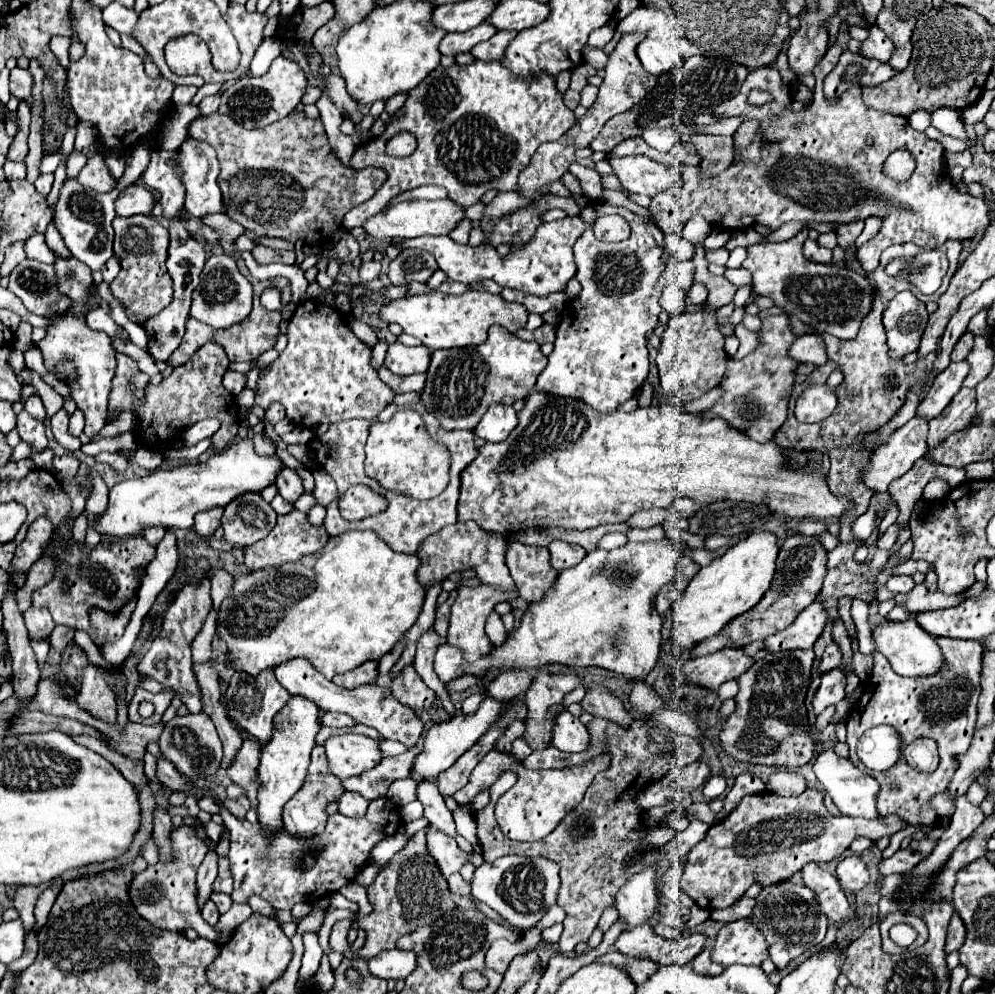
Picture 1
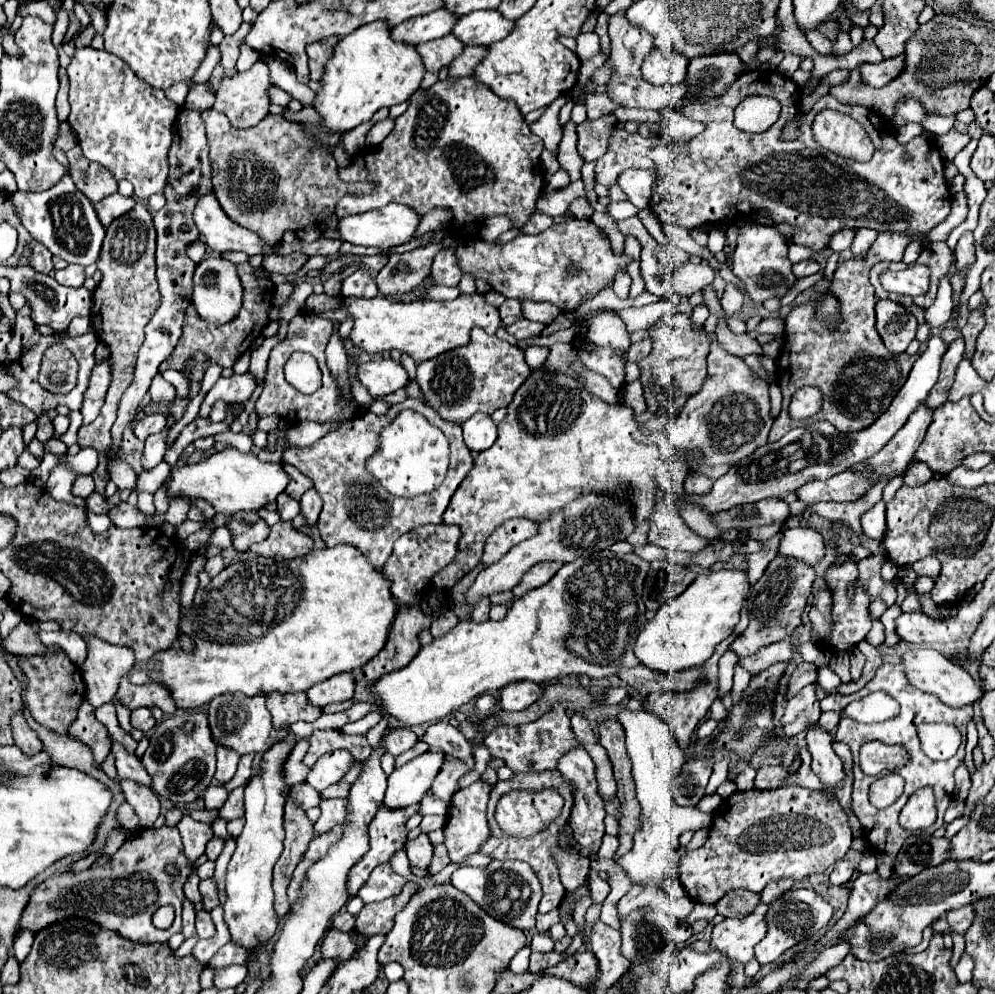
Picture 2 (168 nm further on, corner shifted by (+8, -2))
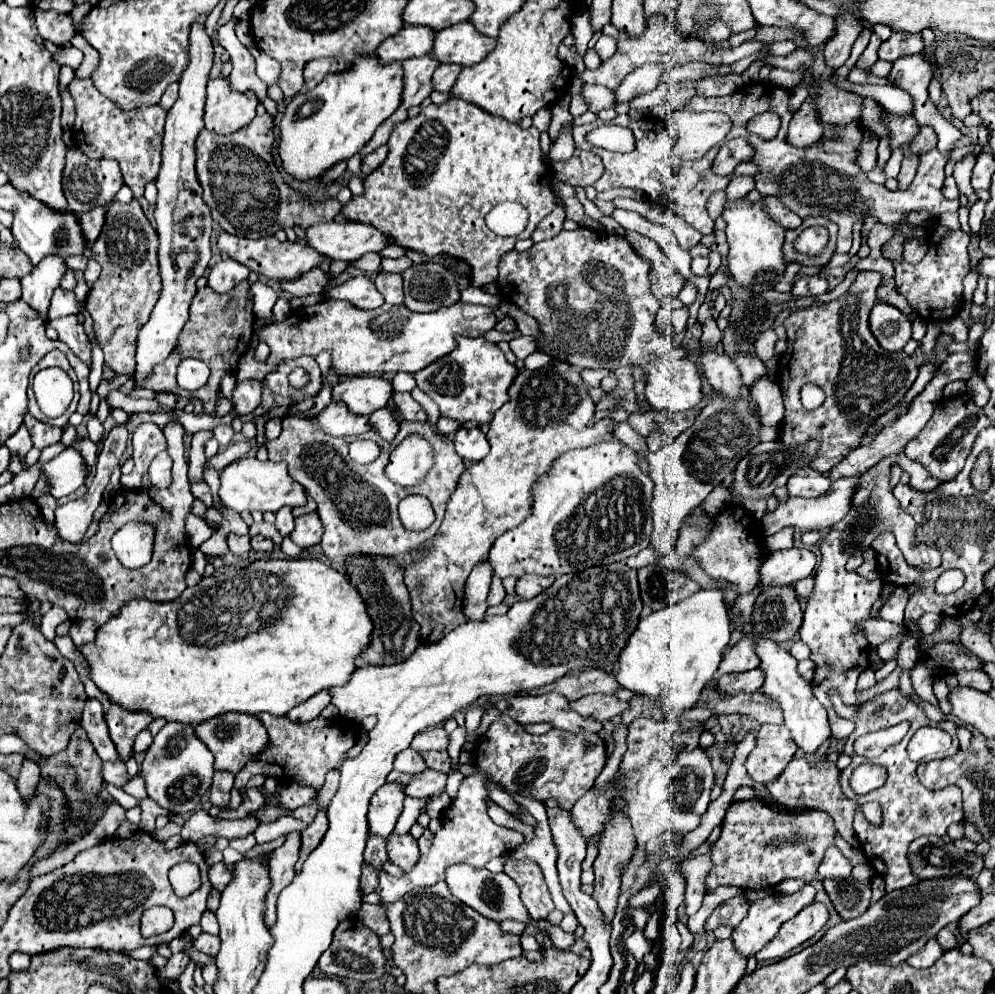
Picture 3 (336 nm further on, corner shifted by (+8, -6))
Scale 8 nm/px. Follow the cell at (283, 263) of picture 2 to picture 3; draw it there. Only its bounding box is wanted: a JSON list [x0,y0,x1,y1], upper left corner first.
[280,266,328,298]

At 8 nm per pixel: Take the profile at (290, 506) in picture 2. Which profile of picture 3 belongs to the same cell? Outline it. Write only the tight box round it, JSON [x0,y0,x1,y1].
[276,506,294,536]

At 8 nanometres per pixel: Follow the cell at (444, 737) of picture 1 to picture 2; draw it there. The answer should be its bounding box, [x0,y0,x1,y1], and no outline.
[384,752,444,808]

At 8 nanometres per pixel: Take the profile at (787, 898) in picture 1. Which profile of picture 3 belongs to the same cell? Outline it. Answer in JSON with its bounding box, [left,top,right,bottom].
[756,902,830,964]

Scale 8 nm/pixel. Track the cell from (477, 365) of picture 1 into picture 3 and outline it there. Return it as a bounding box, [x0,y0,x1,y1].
[414,336,518,426]

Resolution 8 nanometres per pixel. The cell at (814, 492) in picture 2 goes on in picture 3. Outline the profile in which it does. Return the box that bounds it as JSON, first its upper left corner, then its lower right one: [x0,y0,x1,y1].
[786,468,832,498]

